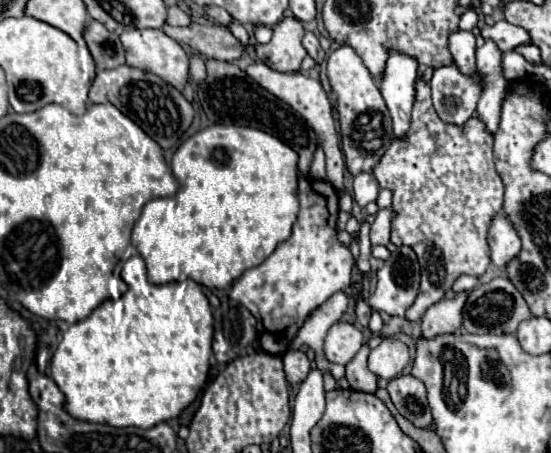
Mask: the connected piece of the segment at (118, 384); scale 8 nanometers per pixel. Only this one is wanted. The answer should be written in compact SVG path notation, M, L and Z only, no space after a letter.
M135 255L131 259L125 261L123 271L121 271L123 281L127 283L127 293L122 295L120 299L115 301L105 301L101 303L87 319L73 323L65 333L63 339L56 348L51 359L51 377L57 383L57 387L63 391L65 395L65 409L69 409L69 413L73 413L73 417L81 419L81 421L93 421L93 423L107 423L113 427L141 427L141 429L149 429L157 423L169 421L173 417L179 417L179 413L197 397L197 393L203 389L205 381L207 381L207 373L209 373L209 357L212 355L212 341L214 335L214 319L212 315L211 305L201 287L187 279L183 283L167 283L167 285L153 285L147 281L147 273L145 273L145 261Z

